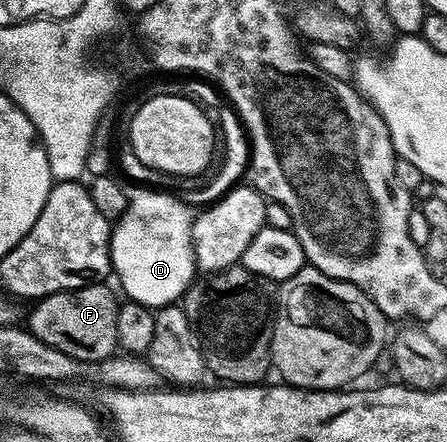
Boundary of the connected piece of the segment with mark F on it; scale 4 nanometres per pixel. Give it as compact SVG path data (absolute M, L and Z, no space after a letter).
M93 284L77 290L63 290L50 295L49 298L39 299L33 306L36 307L33 308L26 326L42 344L48 344L50 348L64 352L66 356L70 356L79 362L103 362L105 358L111 358L117 353L116 311L118 301L116 302L108 284Z

